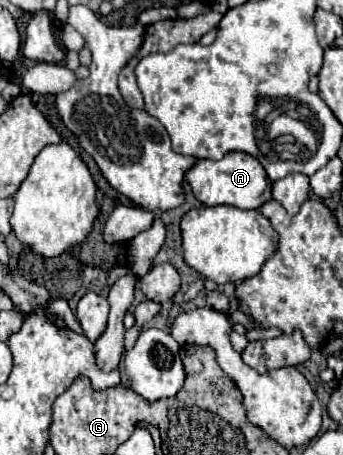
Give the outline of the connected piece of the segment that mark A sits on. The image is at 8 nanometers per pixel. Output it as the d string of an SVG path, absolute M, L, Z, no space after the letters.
M227 153L223 159L201 159L195 161L185 173L185 181L191 185L193 195L207 207L213 205L233 205L239 209L259 209L265 201L271 199L271 181L261 167L261 163L247 153Z

